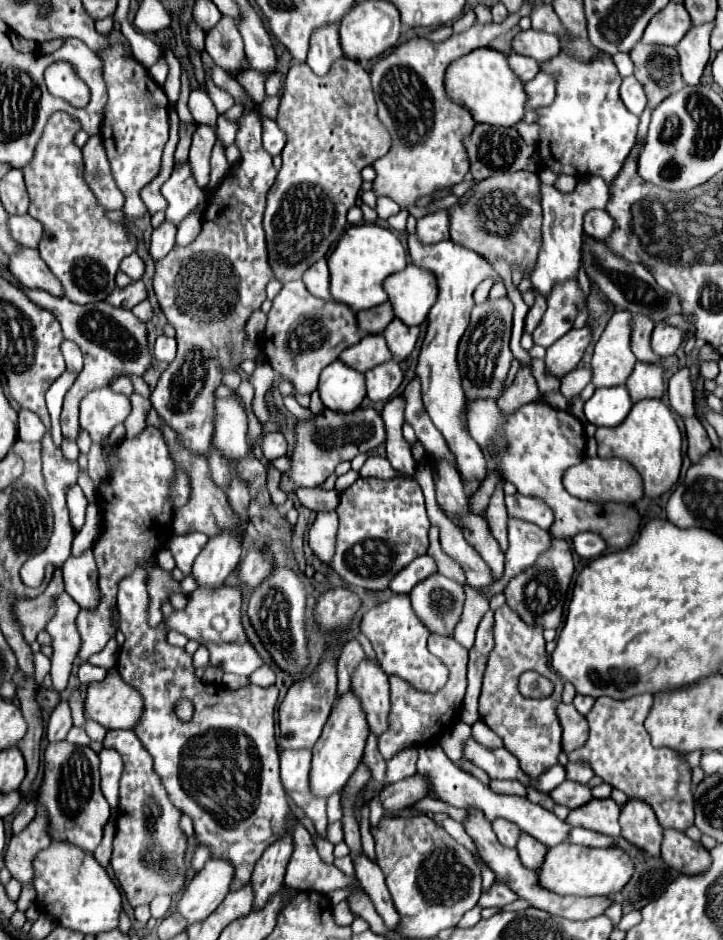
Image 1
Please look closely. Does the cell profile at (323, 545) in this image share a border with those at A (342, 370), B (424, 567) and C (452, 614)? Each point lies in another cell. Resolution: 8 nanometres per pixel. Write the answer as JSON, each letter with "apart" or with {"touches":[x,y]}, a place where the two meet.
{"A":"apart","B":"apart","C":"apart"}

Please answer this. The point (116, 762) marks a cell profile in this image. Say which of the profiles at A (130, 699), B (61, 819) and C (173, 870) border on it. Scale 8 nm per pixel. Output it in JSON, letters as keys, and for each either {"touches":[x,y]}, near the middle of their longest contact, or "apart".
{"A":"apart","B":{"touches":[99,783]},"C":{"touches":[120,756]}}

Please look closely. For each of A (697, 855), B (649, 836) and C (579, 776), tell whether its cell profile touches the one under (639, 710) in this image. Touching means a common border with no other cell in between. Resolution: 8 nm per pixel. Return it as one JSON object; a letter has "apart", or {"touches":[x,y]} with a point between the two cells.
{"A":{"touches":[675,828]},"B":{"touches":[651,807]},"C":{"touches":[585,762]}}

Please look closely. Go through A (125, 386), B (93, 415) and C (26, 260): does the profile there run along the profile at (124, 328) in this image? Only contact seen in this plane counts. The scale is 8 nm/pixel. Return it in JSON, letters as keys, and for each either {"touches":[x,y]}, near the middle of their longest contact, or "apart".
{"A":{"touches":[118,377]},"B":{"touches":[82,399]},"C":{"touches":[40,288]}}

